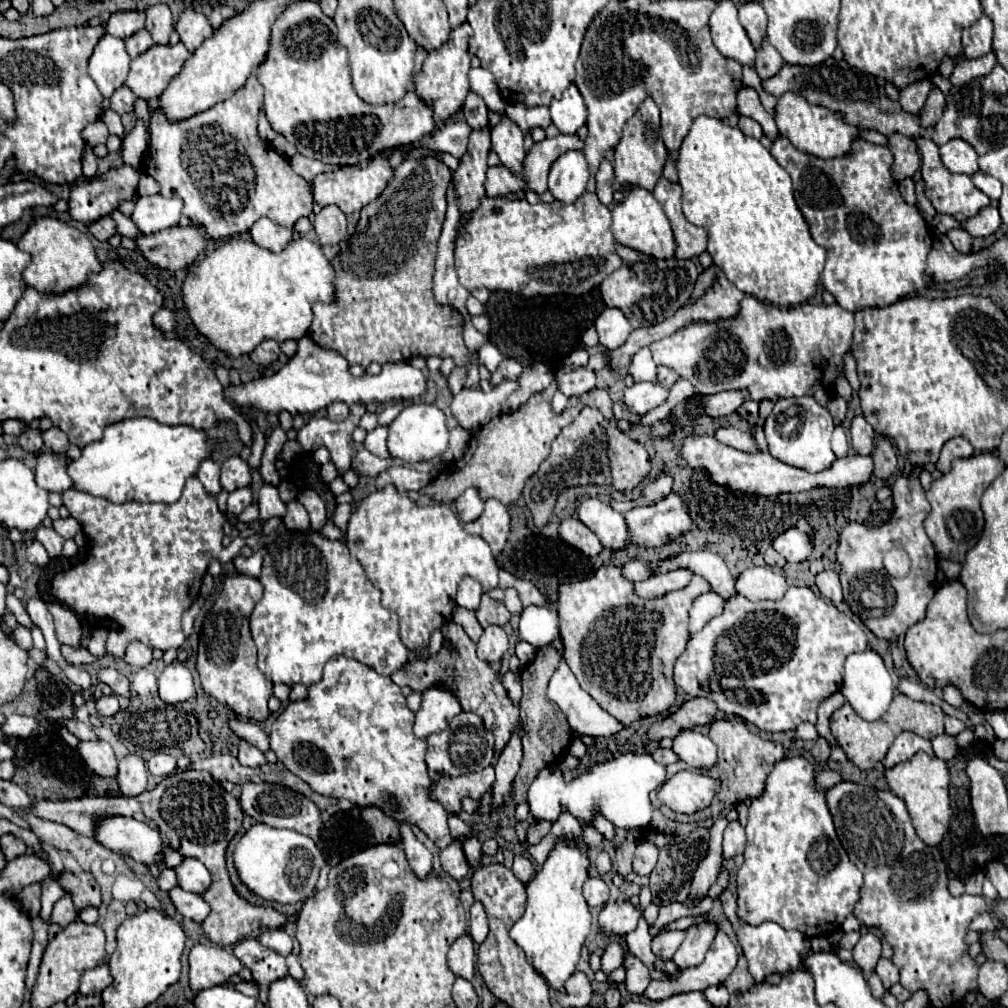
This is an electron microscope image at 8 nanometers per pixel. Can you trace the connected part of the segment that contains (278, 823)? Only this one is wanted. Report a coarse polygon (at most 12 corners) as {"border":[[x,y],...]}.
{"border":[[241,786],[255,822],[317,838],[319,808],[285,786]]}

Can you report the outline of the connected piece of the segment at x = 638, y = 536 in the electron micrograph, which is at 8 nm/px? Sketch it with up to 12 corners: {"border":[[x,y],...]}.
{"border":[[685,496],[625,512],[629,544],[657,548],[695,528]]}

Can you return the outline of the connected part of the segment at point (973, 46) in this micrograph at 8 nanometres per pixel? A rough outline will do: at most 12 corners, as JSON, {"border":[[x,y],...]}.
{"border":[[983,14],[963,30],[965,58],[993,50],[993,24]]}

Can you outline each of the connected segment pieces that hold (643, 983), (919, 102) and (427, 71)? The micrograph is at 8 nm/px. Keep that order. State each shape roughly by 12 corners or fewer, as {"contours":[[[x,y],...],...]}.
{"contours":[[[633,954],[623,960],[625,988],[641,996],[651,976]],[[931,78],[907,86],[899,104],[907,114],[917,116],[935,88]],[[471,26],[429,52],[413,90],[437,130],[469,92]]]}

